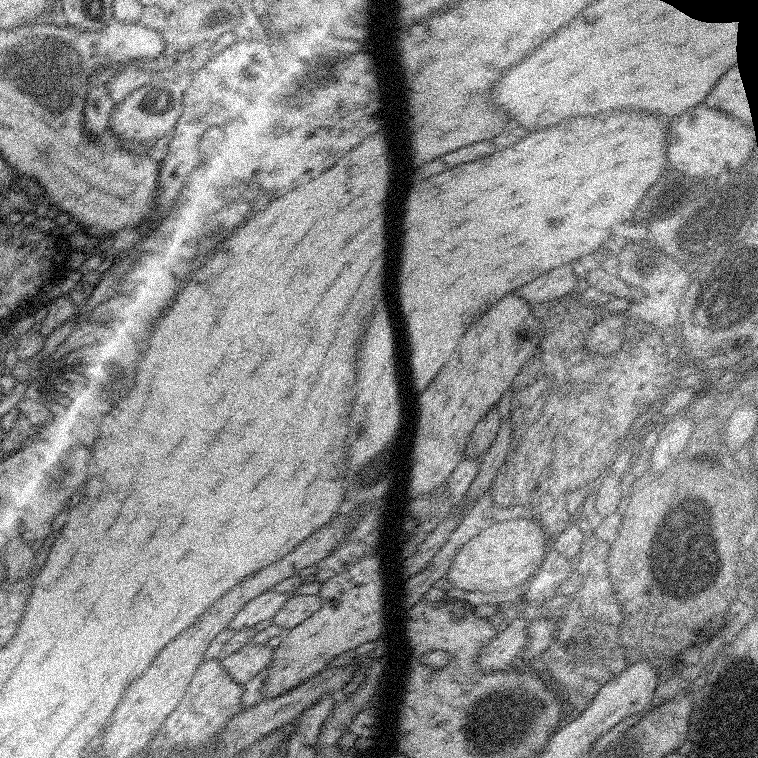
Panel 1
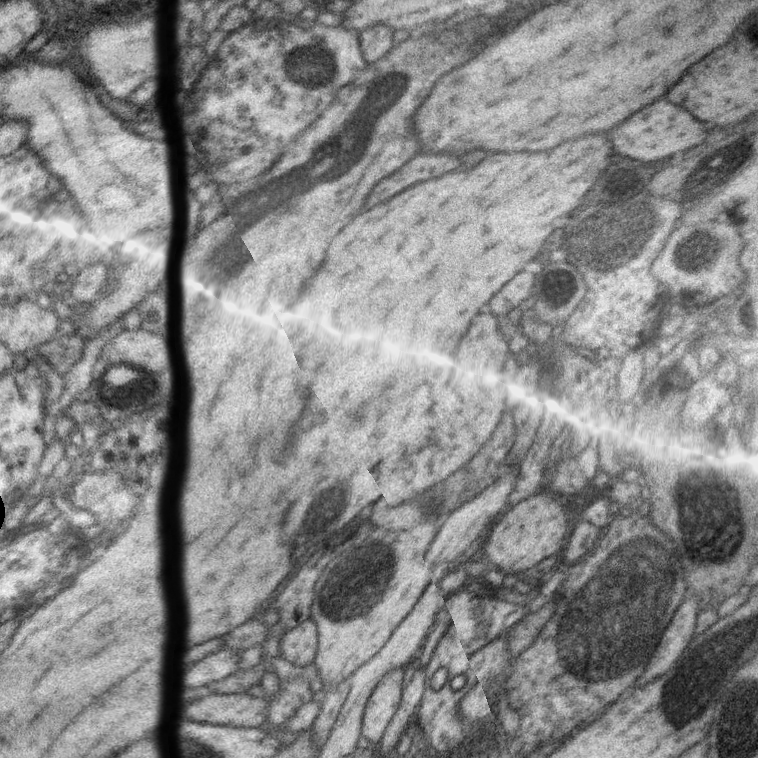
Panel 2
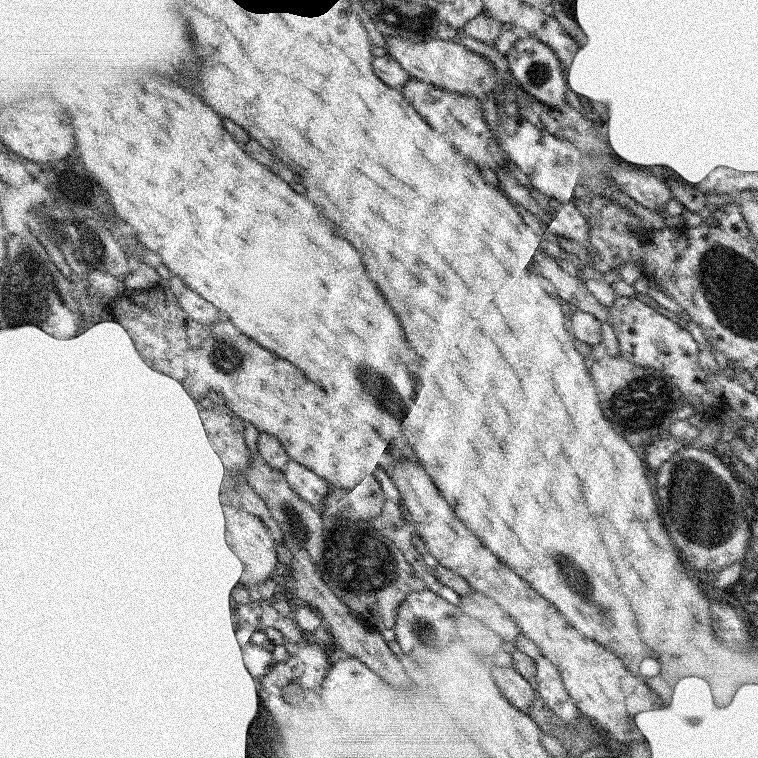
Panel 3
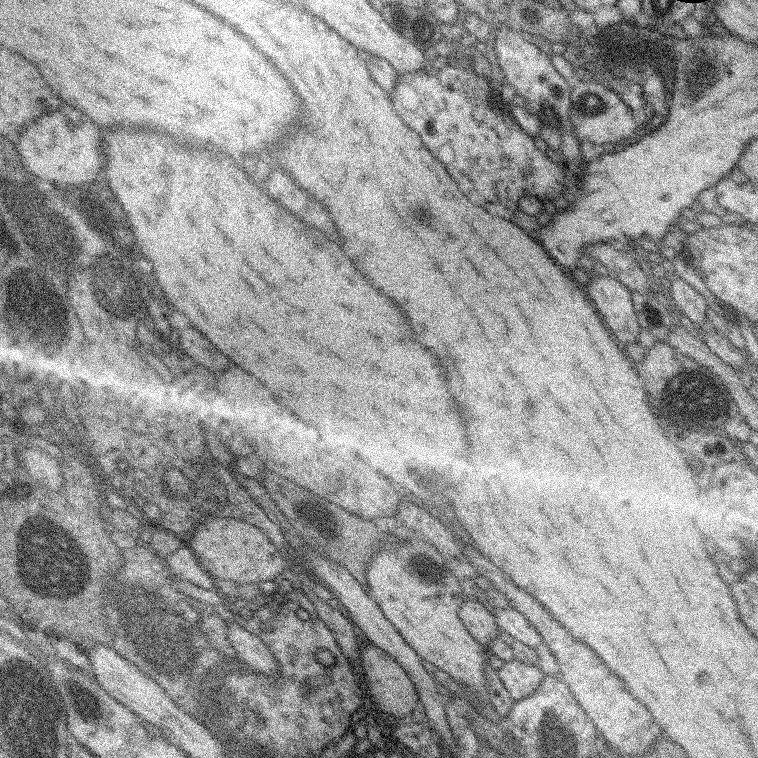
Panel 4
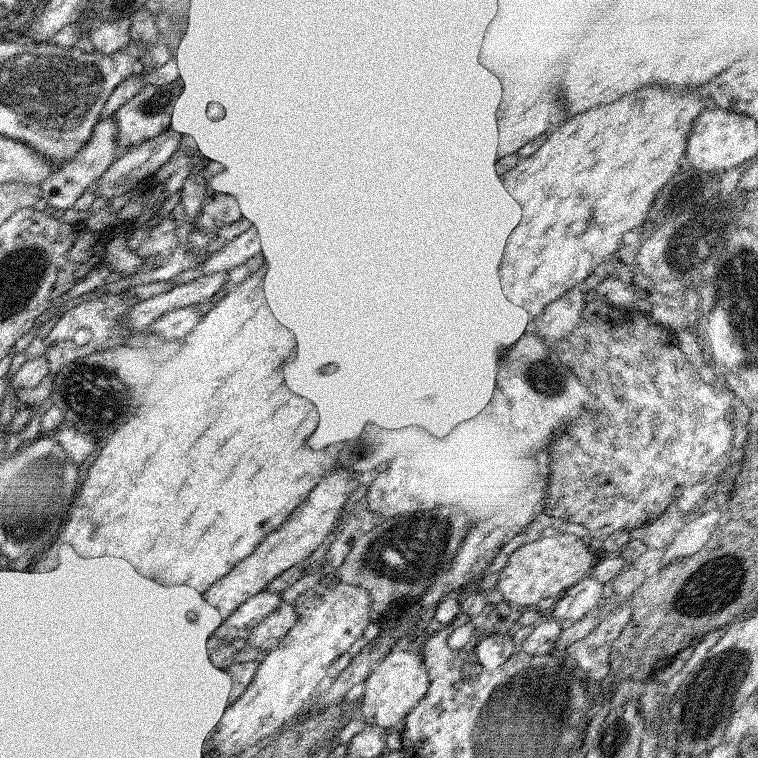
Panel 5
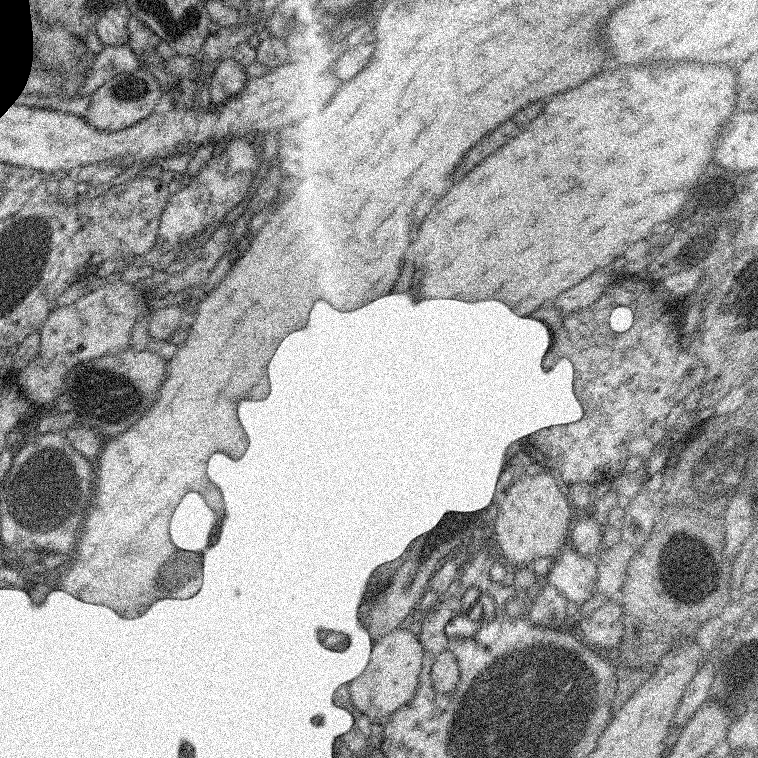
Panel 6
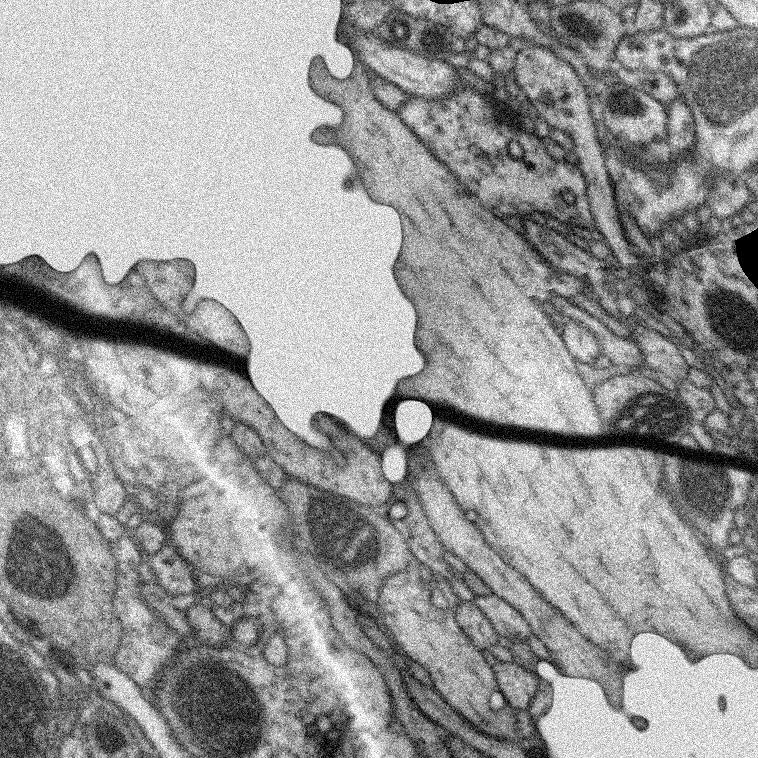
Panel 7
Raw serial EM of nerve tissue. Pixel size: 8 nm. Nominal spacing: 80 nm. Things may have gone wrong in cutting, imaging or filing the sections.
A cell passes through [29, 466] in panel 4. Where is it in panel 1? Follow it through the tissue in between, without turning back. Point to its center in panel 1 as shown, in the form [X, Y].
[676, 435]

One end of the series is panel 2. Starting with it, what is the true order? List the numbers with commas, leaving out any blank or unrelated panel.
2, 4, 1, 7, 5, 3, 6

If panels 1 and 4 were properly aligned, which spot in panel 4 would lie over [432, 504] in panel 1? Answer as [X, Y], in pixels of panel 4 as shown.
[287, 493]

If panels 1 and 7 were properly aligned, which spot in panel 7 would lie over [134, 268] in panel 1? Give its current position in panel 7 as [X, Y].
[593, 289]

